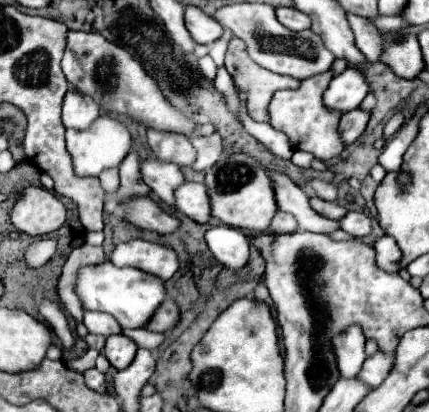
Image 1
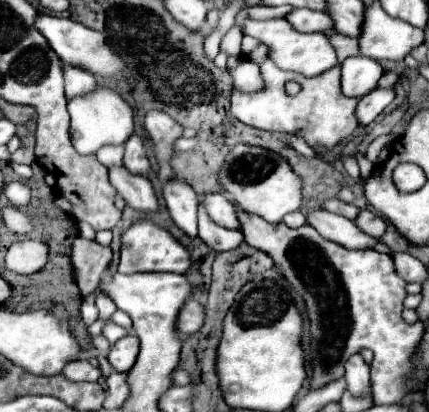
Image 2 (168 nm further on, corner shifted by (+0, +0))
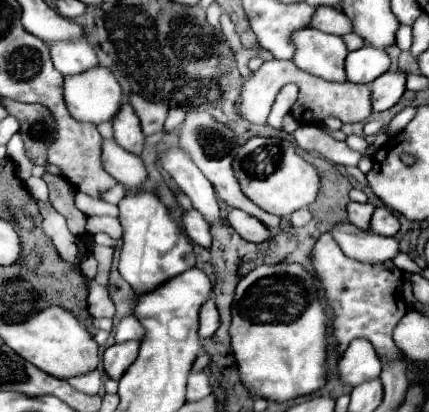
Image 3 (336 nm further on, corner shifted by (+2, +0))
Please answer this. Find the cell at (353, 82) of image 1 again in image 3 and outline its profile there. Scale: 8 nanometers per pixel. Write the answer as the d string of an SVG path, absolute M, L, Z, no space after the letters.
M364 46L348 54L346 60L346 76L350 82L374 82L380 74L390 68L390 56L382 48Z

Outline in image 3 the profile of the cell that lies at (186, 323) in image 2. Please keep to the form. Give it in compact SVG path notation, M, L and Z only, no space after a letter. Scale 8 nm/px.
M208 300L200 310L200 338L210 338L220 326L220 314L214 300Z

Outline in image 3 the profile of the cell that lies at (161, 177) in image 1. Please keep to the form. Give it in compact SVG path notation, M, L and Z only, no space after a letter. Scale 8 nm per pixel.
M190 210L184 214L184 230L190 236L192 242L210 248L212 246L212 234L206 218L198 210Z

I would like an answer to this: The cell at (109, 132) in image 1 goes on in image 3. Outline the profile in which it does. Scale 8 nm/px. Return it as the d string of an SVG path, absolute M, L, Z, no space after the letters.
M94 66L86 72L80 72L74 76L64 76L62 94L64 94L64 102L70 110L70 114L76 120L86 120L92 124L112 120L112 116L118 112L118 108L122 104L122 88L120 88L118 80L114 78L112 70L104 68L104 66Z

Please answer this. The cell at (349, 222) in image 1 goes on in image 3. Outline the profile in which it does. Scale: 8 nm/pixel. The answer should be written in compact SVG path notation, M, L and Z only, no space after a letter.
M380 206L380 208L376 208L376 212L372 216L370 230L376 234L382 234L382 236L394 236L400 230L400 220L386 206Z

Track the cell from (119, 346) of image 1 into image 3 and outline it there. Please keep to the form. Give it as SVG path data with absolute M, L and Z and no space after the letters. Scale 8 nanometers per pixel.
M122 342L112 344L104 352L104 372L112 380L120 380L122 374L128 370L128 366L136 360L140 350L140 342Z

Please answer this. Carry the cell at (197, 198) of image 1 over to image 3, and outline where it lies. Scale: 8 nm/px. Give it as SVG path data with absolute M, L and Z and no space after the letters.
M228 210L228 222L232 224L232 228L236 228L236 232L240 232L240 236L244 236L244 240L250 242L266 242L272 240L276 236L276 232L272 232L270 228L266 228L264 224L260 224L258 218L242 212L242 210Z

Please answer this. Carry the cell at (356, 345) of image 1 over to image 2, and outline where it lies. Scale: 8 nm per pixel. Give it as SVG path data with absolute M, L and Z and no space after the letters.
M360 354L350 356L346 360L344 368L346 368L346 376L344 378L346 378L348 390L354 396L370 392L370 368L368 368L368 364L364 362L364 358Z

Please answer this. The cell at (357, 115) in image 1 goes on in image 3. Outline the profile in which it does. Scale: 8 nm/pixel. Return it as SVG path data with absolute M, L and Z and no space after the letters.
M384 72L372 82L372 106L374 112L382 112L392 108L406 90L406 72Z

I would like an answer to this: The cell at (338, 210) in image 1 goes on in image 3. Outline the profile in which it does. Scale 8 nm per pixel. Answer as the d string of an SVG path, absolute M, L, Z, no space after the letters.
M350 202L348 204L348 220L362 230L370 230L372 214L374 214L374 204L370 204L370 202L366 202L366 204Z

